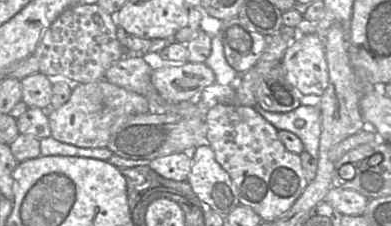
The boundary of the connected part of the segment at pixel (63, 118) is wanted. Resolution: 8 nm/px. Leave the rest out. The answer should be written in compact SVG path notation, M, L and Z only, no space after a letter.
M102 78L74 84L69 100L57 109L48 109L49 127L55 140L81 148L104 148L113 131L131 116L150 111L148 100L133 91L114 85Z

